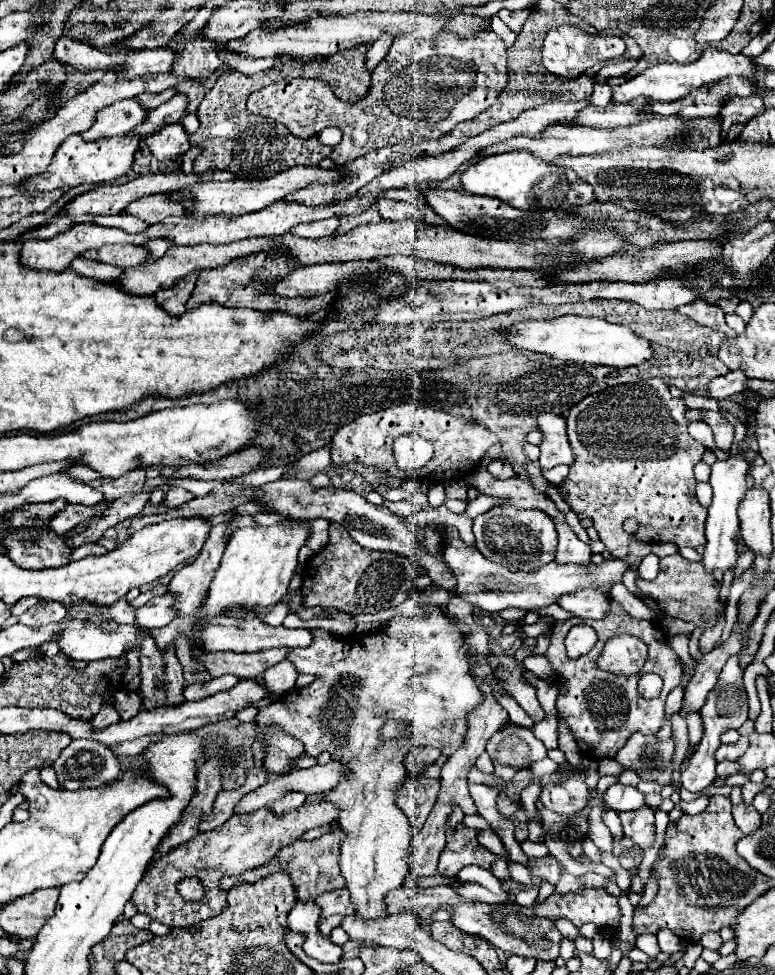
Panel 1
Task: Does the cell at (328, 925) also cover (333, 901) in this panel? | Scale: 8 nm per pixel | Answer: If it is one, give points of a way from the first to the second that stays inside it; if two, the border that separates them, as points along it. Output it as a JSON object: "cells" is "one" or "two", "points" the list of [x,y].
{"cells":"two","points":[[320,920],[335,915],[340,915],[343,917]]}

